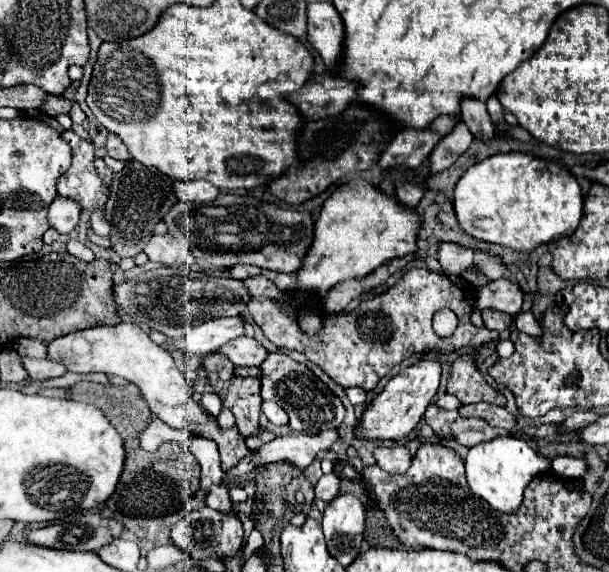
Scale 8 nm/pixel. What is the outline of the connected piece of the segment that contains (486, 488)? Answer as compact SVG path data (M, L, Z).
M504 436L492 442L482 442L472 446L468 450L464 464L470 490L476 496L480 496L484 502L488 502L496 512L502 514L516 512L522 504L524 488L532 482L536 474L542 474L550 468L550 462L542 454L538 454L530 442L516 436Z

